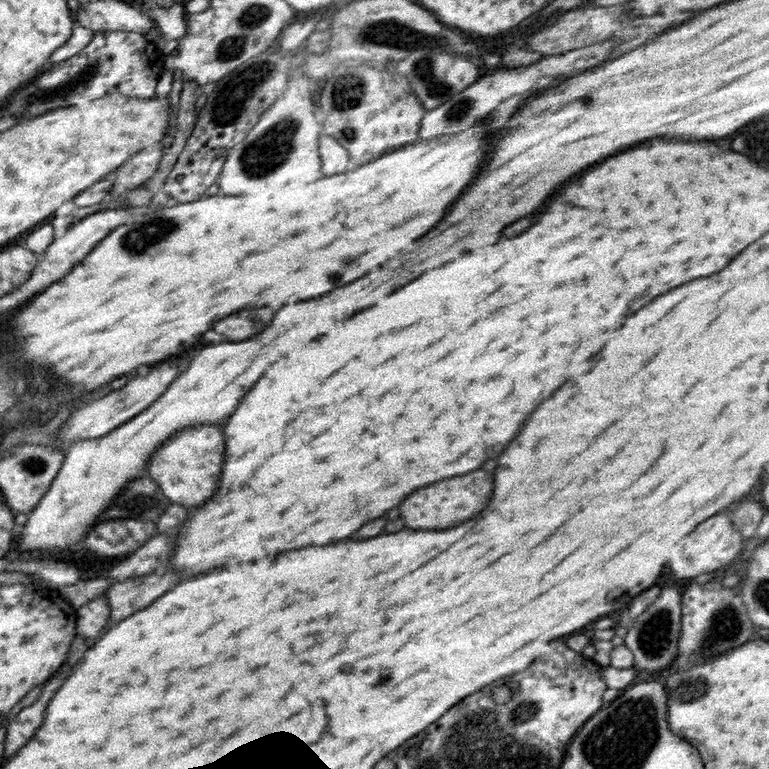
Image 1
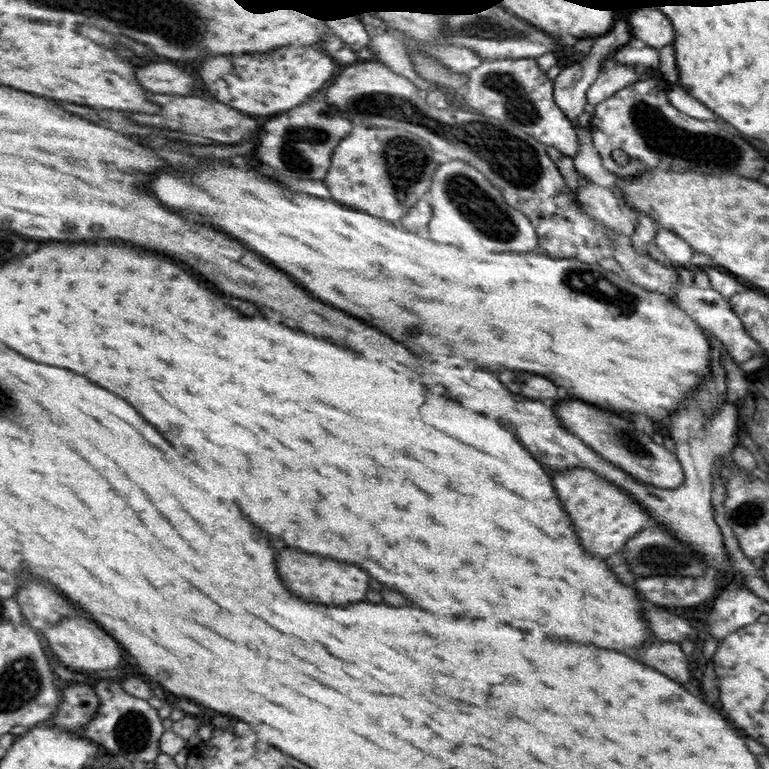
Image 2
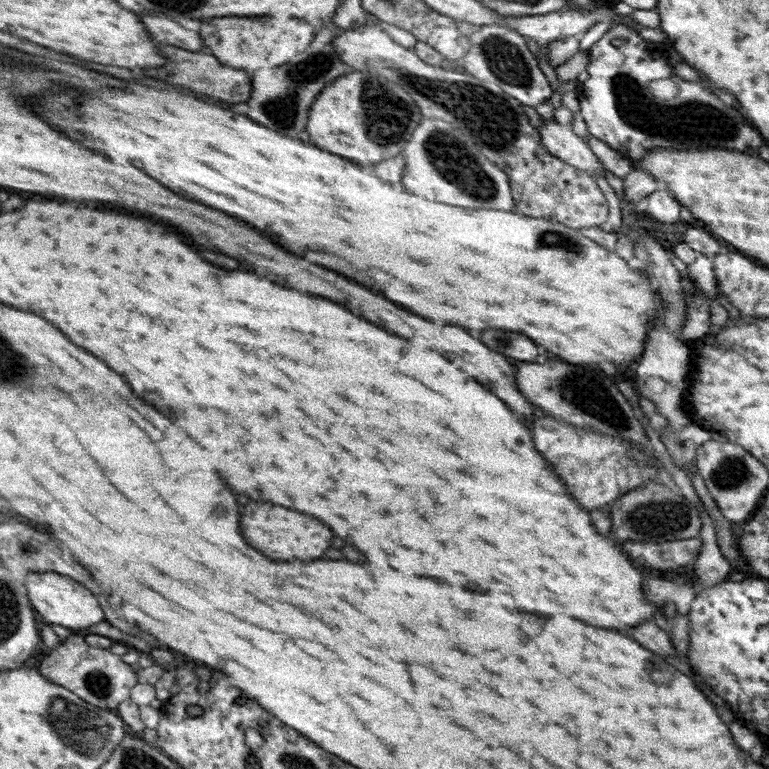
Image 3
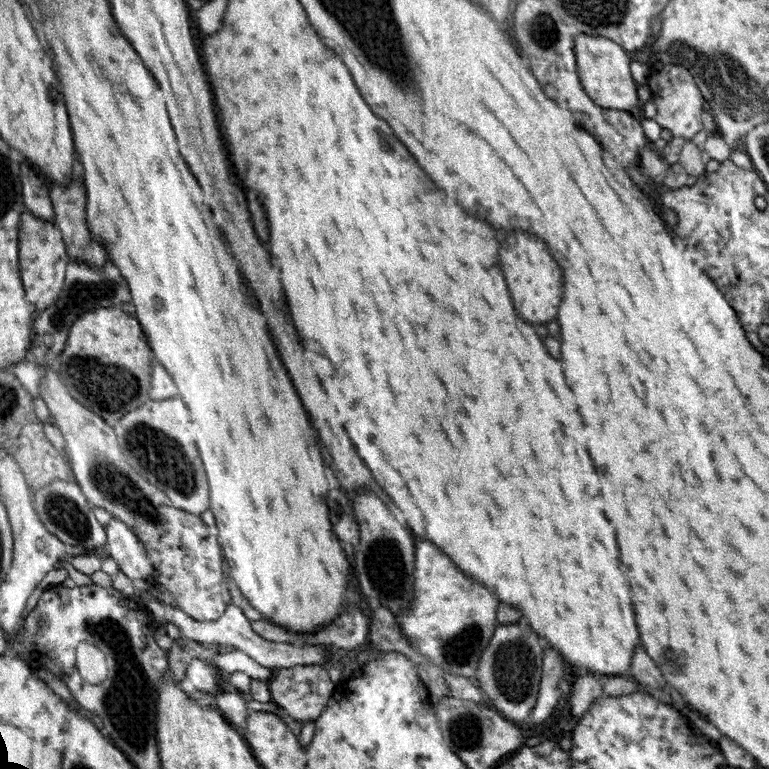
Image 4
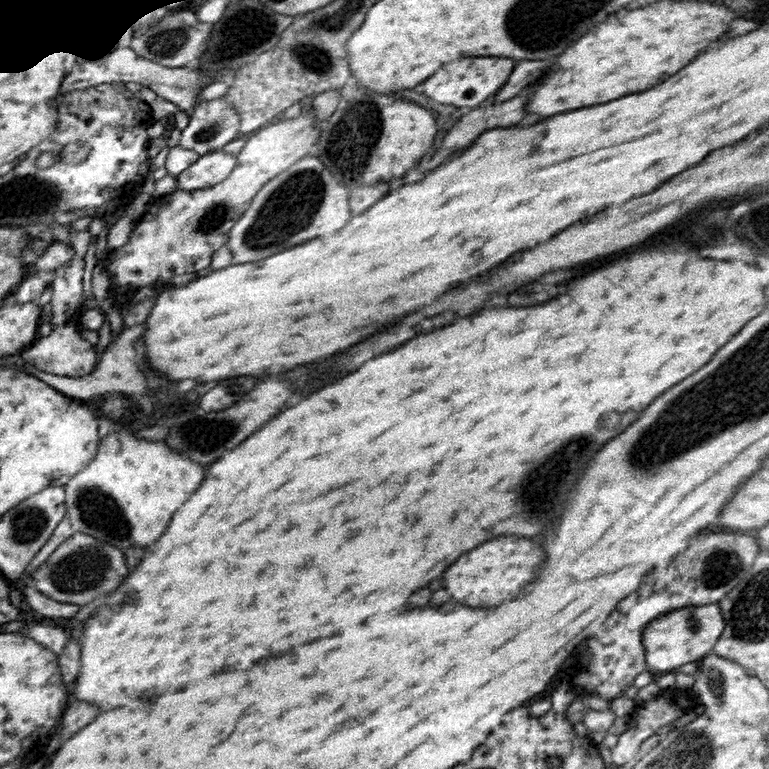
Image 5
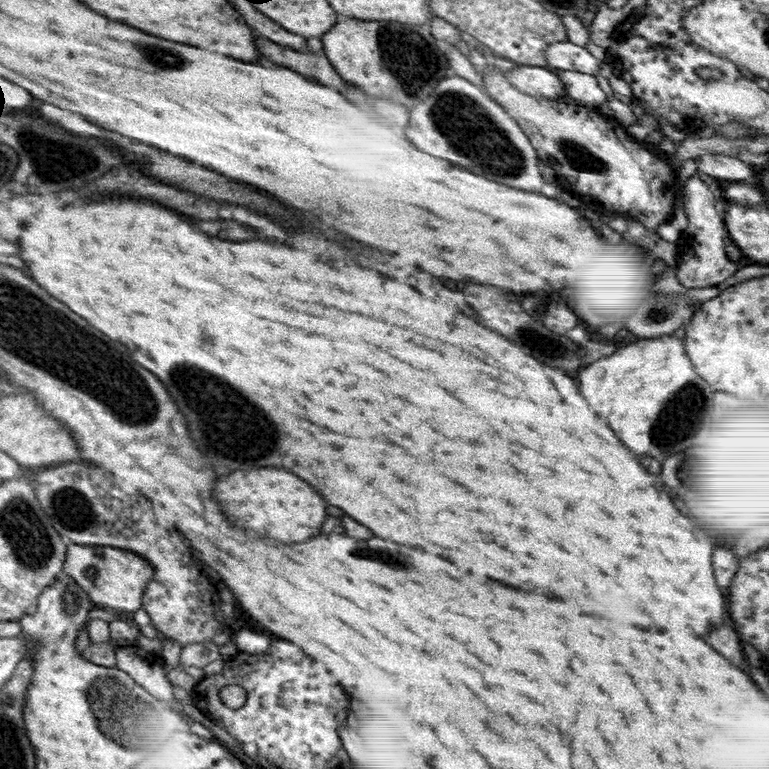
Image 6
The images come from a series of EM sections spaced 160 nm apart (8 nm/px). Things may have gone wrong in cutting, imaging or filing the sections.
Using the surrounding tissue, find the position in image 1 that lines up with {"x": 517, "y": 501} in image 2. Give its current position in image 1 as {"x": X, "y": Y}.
{"x": 254, "y": 436}

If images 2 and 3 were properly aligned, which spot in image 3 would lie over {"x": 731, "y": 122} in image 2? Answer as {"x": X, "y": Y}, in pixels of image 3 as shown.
{"x": 715, "y": 91}

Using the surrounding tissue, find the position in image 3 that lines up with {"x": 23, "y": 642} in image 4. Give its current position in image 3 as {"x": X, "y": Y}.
{"x": 641, "y": 23}

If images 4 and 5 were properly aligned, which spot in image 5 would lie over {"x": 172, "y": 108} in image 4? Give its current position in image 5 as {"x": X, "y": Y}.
{"x": 633, "y": 203}

